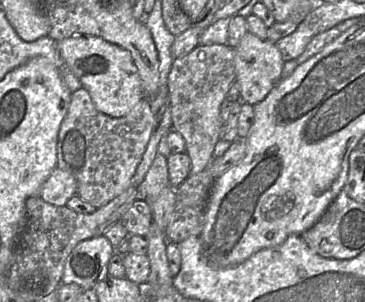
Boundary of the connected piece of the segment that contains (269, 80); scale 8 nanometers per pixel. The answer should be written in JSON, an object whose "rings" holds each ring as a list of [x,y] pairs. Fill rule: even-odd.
{"rings":[[[247,32],[234,47],[234,64],[236,83],[240,87],[241,99],[244,103],[255,105],[268,95],[273,87],[282,79],[284,59],[275,42],[260,39]]]}

